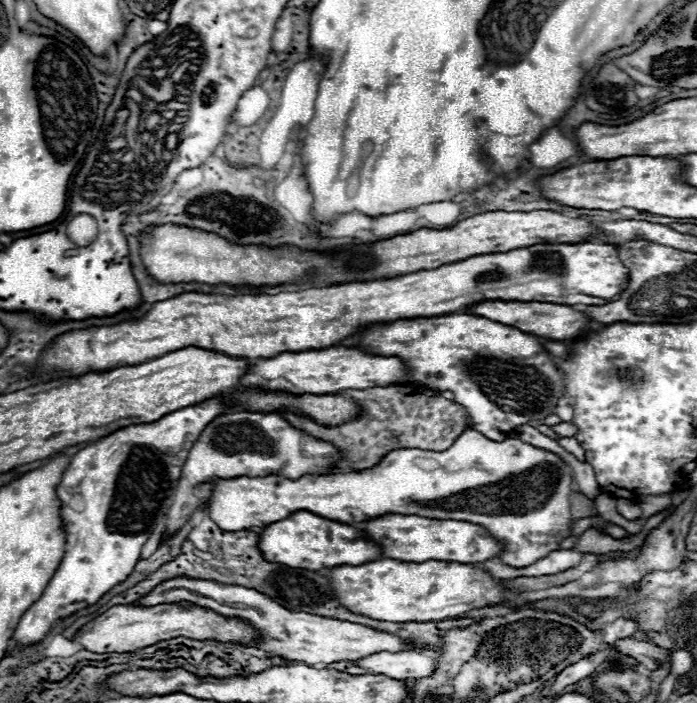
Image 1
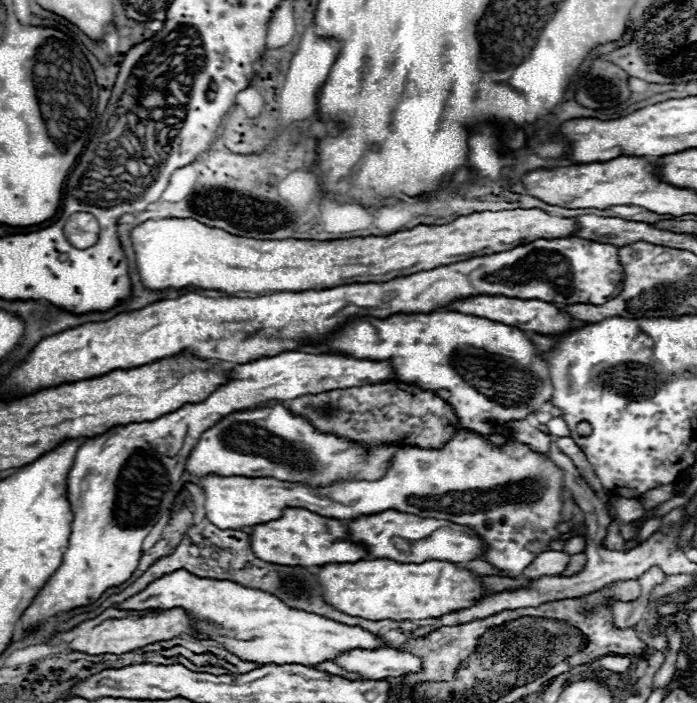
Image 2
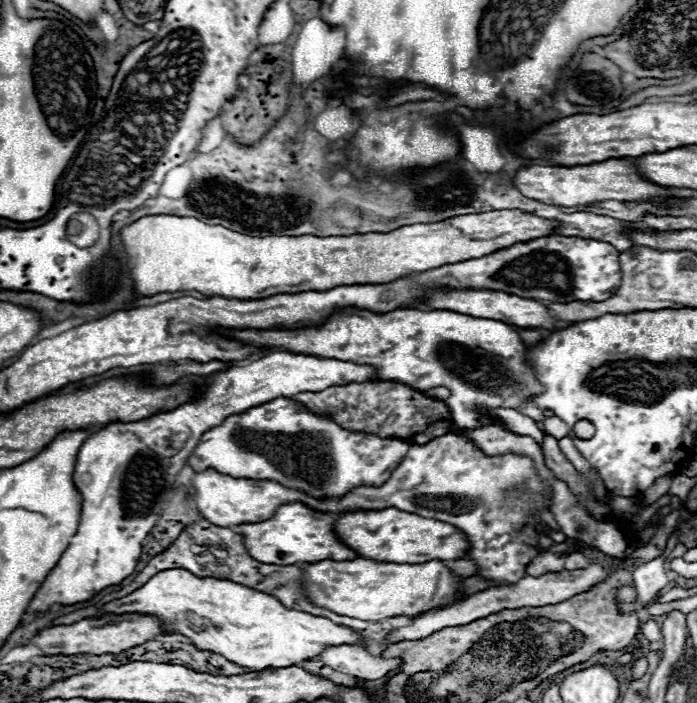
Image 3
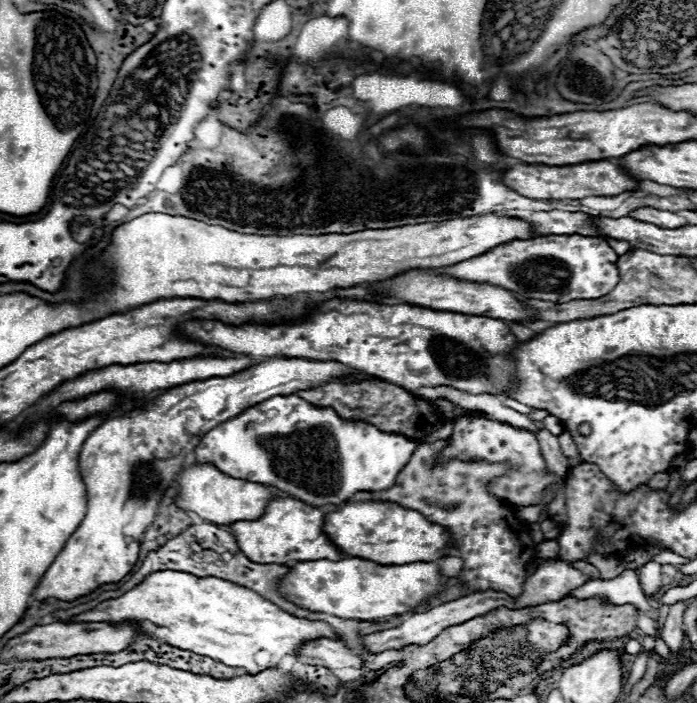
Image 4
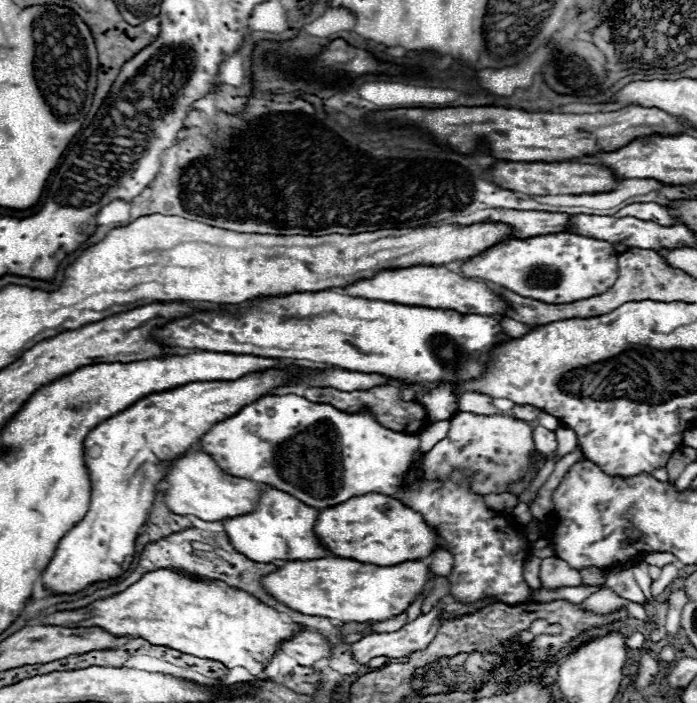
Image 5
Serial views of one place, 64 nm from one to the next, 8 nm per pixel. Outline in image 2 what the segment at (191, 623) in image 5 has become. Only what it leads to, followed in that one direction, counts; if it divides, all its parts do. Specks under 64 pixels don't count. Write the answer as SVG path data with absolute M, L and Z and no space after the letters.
M174 570L150 582L144 590L130 596L128 600L114 604L120 610L172 610L182 608L194 618L194 628L200 632L200 638L212 640L218 646L224 646L228 652L236 654L244 662L256 662L258 666L266 664L304 664L312 666L324 660L336 658L336 654L352 648L376 650L382 646L382 640L374 638L370 632L360 626L348 626L334 622L330 618L310 614L304 610L294 610L284 606L276 596L240 586L230 580L198 578L186 570Z

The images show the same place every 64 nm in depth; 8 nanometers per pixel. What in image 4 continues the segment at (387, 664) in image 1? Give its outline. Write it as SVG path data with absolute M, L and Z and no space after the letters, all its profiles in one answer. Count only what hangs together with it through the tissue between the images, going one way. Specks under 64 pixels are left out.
M318 638L318 640L308 640L300 646L298 658L304 664L318 664L318 666L328 666L330 670L336 668L362 668L362 658L354 656L348 648L344 648L342 642L330 640L330 638Z

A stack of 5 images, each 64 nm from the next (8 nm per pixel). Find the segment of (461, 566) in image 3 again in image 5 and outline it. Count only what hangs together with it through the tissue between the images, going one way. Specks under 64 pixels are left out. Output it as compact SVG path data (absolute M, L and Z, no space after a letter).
M442 548L434 550L428 558L426 558L428 568L432 570L432 574L436 576L448 576L452 570L452 556L448 552L444 552Z

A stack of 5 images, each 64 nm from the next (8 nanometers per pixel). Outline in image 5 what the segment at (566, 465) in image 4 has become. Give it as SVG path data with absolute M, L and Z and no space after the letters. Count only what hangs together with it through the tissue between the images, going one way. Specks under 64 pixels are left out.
M534 426L532 438L534 438L536 450L540 450L542 454L548 454L548 458L554 454L558 444L556 444L556 434L552 430L546 430L544 426Z

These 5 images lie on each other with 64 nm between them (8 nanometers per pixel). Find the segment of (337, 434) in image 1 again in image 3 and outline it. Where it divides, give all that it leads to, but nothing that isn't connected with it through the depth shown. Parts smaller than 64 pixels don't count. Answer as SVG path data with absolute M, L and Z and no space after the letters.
M350 382L346 386L330 386L322 392L300 392L294 396L316 414L330 414L348 430L374 432L382 438L396 436L408 444L426 444L432 438L444 436L452 428L452 416L442 400L432 400L422 392L398 382Z

